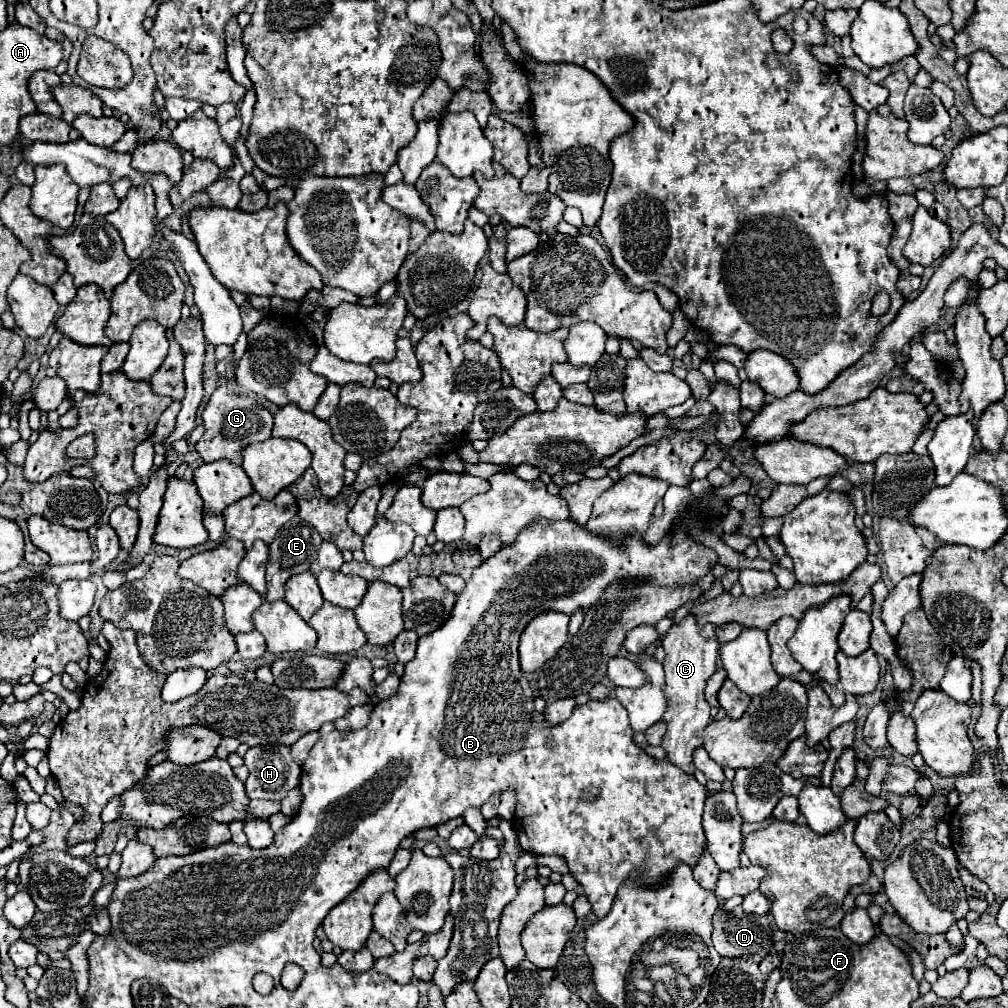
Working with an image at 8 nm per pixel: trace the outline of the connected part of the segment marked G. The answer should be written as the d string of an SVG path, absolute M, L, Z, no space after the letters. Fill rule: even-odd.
M221 386L211 394L211 398L203 410L203 426L205 426L205 434L195 444L195 450L199 452L199 456L205 462L215 462L215 460L227 458L233 464L241 464L241 450L245 446L271 438L273 414L263 404L259 404L255 398L233 394L225 386Z

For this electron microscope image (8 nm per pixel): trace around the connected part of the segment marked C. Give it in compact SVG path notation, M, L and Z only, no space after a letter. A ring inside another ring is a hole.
M687 614L681 624L673 624L665 634L661 646L665 648L665 694L667 694L667 712L663 722L667 724L667 734L663 736L661 746L667 752L667 760L681 768L685 774L693 774L693 752L703 744L701 732L709 724L709 704L705 700L707 678L717 668L719 644L715 640L715 626L697 626L695 616Z

